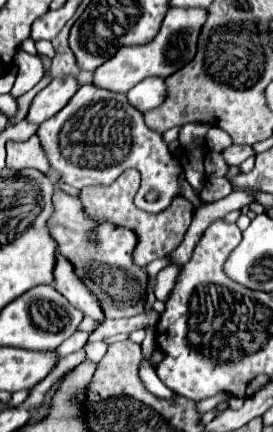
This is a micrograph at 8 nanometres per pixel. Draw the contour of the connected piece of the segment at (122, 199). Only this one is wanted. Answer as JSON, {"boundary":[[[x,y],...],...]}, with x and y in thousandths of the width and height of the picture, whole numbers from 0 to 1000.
{"boundary":[[[465,391],[407,428],[341,428],[341,433],[297,438],[289,461],[297,461],[297,470],[311,479],[311,498],[326,507],[399,512],[429,525],[465,525],[502,544],[502,567],[487,576],[487,609],[509,618],[531,618],[553,604],[619,590],[670,558],[670,544],[700,516],[714,484],[670,451],[648,451],[648,456],[634,456],[626,475],[604,488],[538,493],[487,470],[487,456],[509,438],[509,419],[516,419],[516,400],[502,391]]]}

